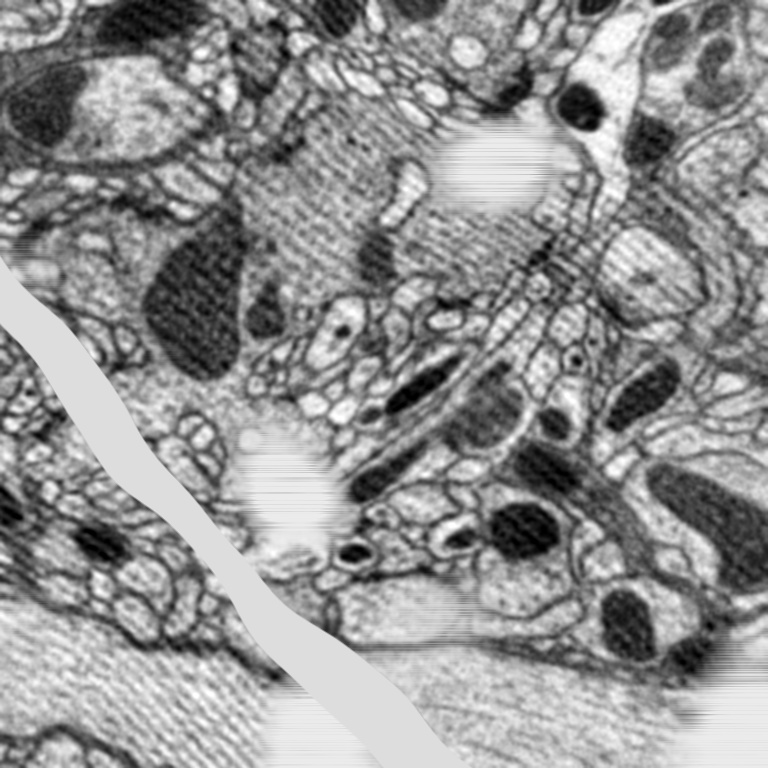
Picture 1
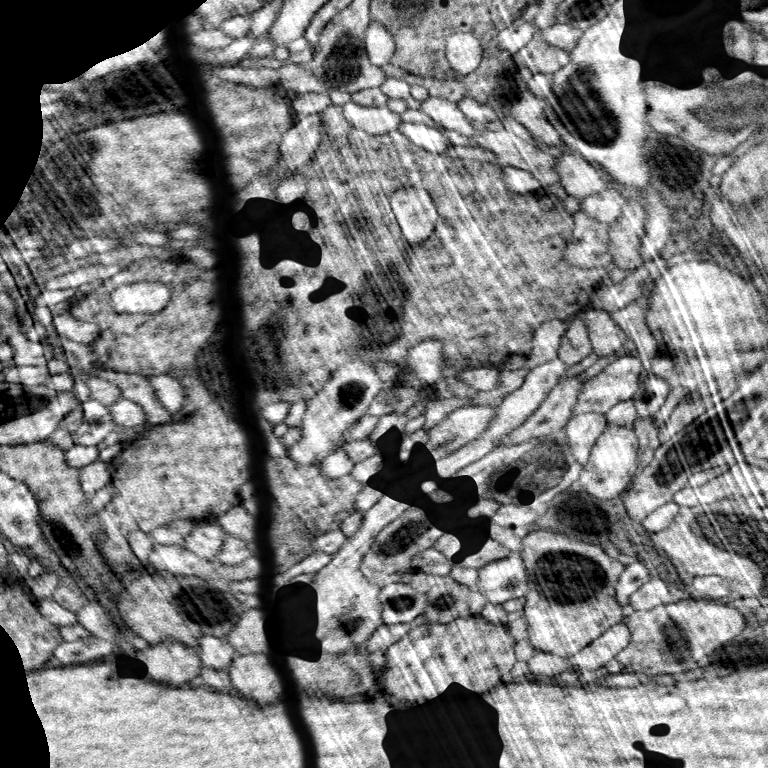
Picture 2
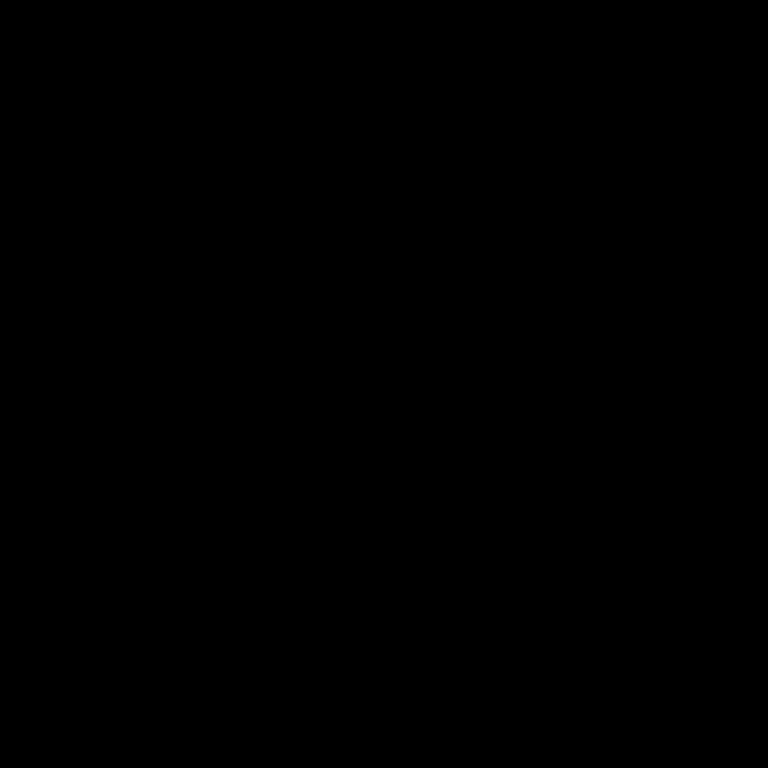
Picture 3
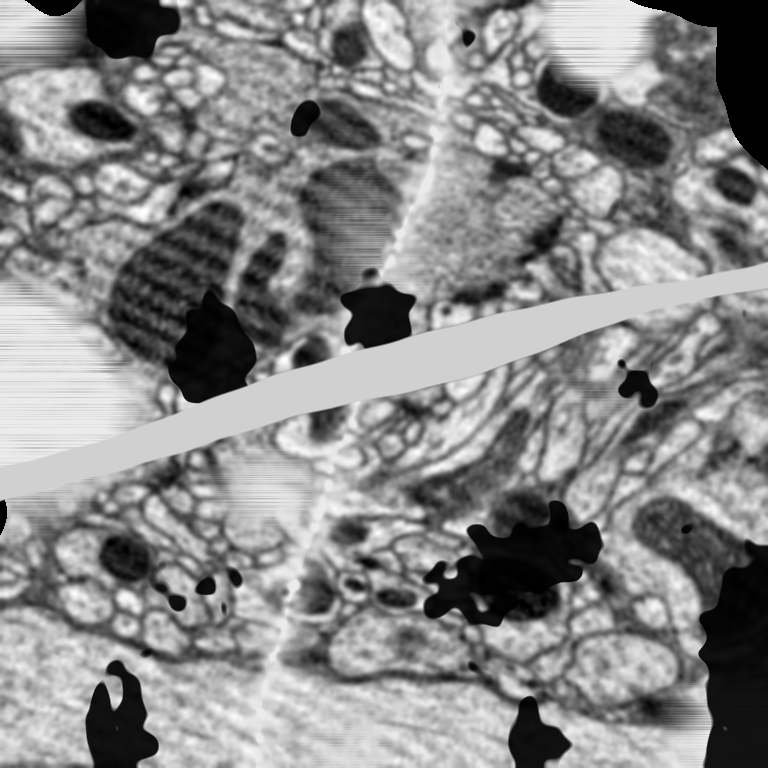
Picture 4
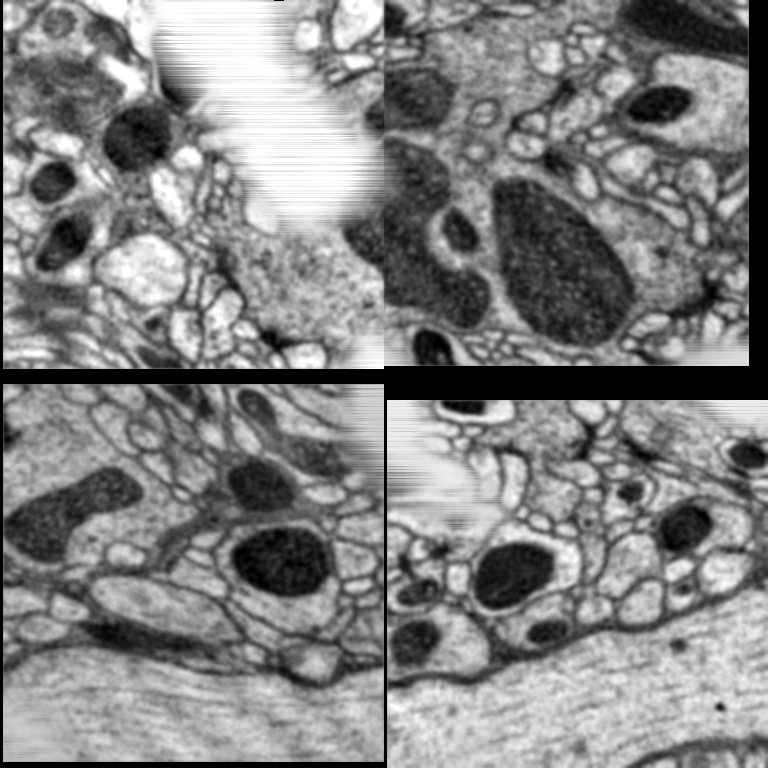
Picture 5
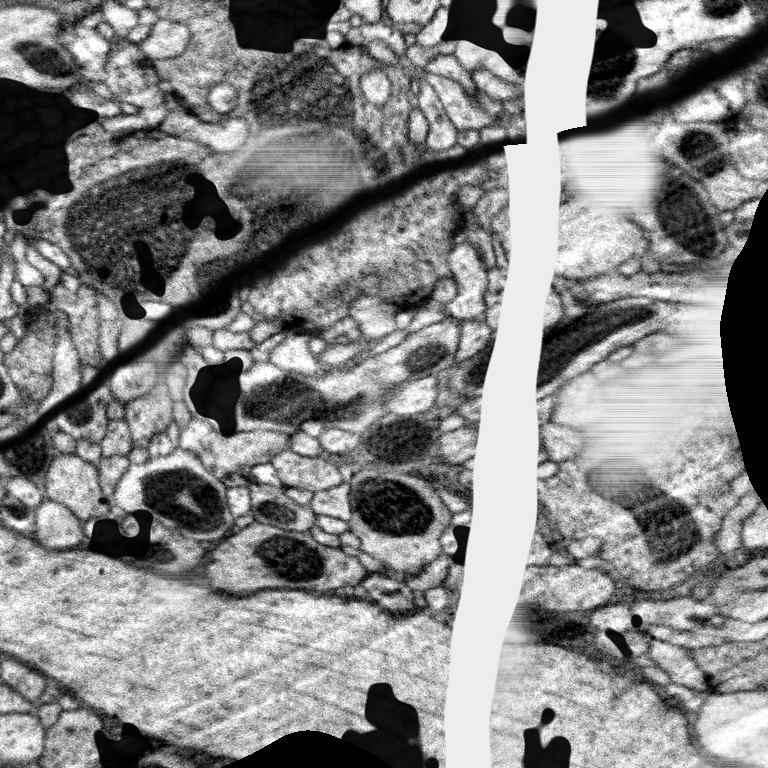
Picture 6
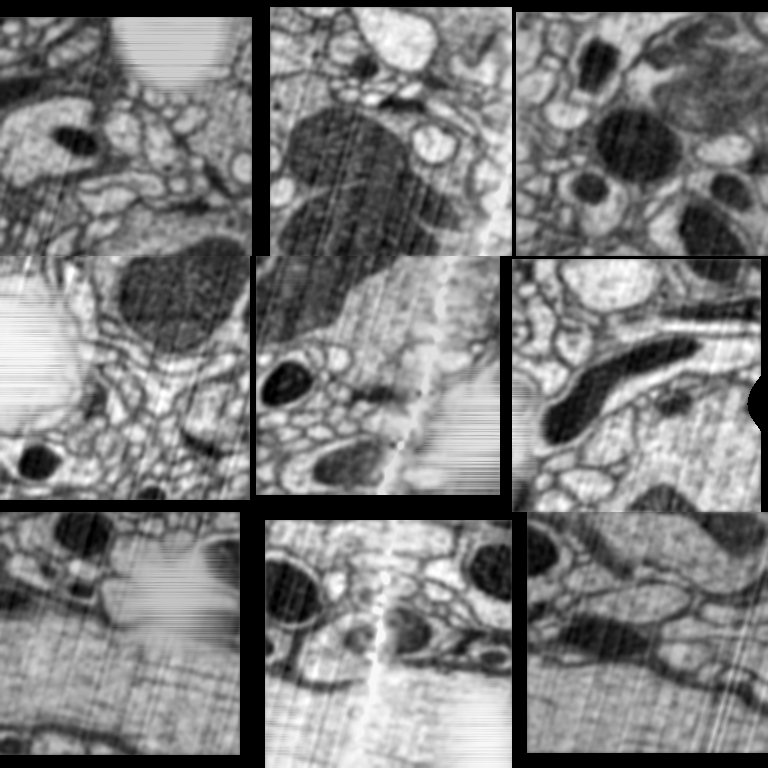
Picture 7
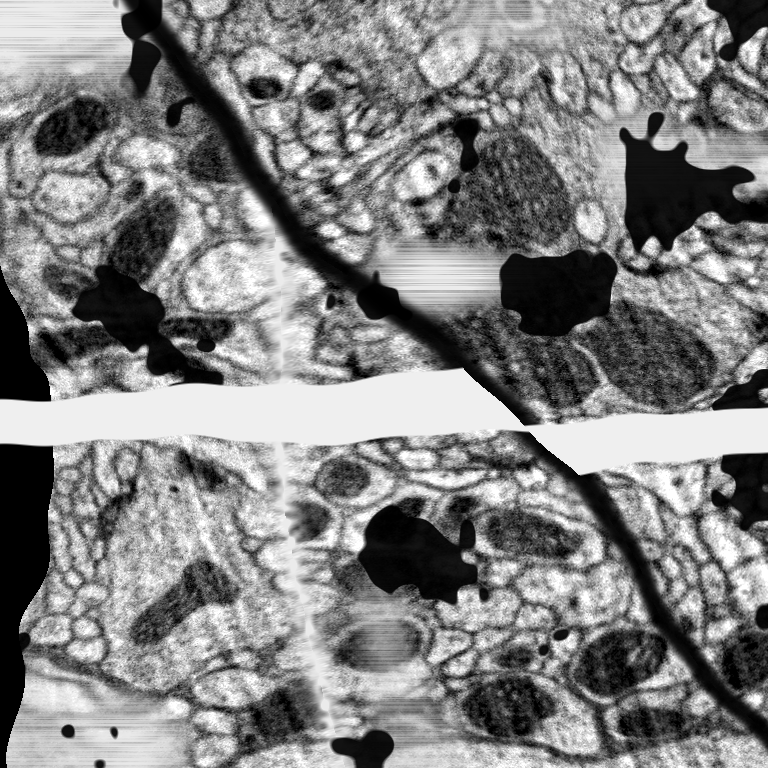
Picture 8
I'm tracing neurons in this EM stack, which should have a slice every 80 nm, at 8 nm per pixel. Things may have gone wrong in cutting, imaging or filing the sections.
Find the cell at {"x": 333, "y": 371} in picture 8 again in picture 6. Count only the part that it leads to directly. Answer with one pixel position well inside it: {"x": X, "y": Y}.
{"x": 471, "y": 276}

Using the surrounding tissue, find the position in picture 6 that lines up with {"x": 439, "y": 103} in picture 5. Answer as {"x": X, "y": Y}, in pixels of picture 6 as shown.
{"x": 269, "y": 91}

